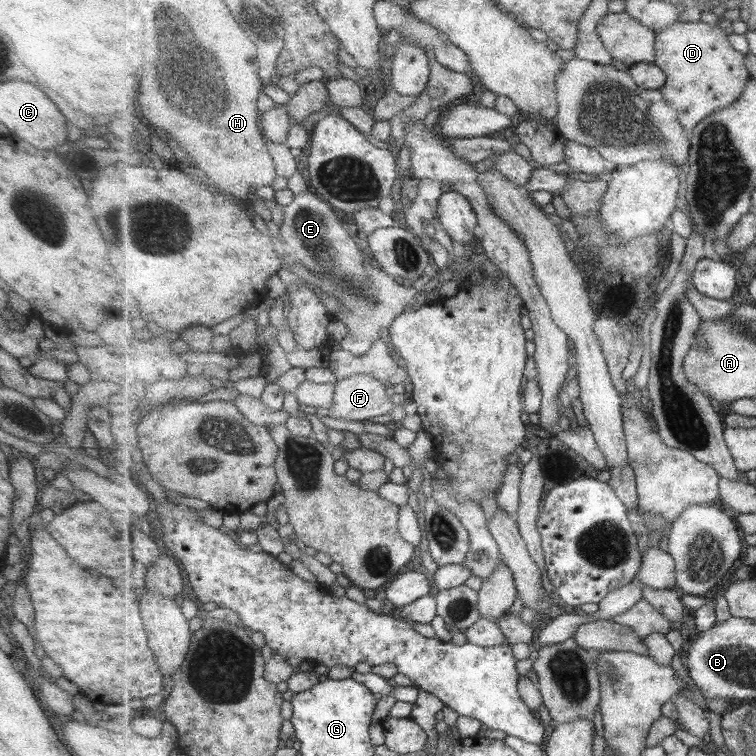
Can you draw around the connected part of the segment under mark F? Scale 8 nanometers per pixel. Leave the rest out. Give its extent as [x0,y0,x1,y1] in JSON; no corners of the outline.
[329,374,395,422]

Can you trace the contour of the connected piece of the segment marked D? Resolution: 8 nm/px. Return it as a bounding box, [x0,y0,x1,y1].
[655,21,752,140]

